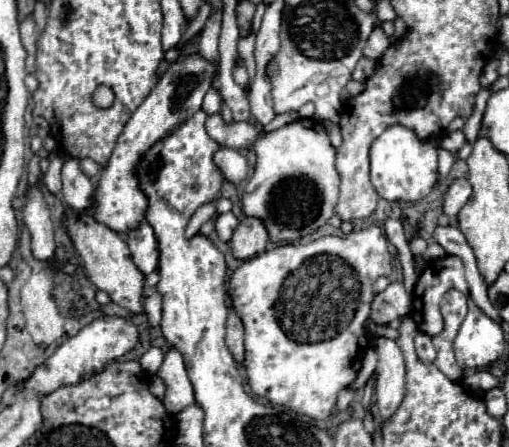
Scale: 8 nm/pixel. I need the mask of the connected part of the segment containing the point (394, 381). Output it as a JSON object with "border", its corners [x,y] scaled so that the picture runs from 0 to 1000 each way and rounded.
{"border":[[[741,756],[737,787],[745,796],[741,810],[741,850],[737,850],[737,886],[749,940],[764,940],[780,922],[796,886],[796,814],[792,792],[776,761]]]}

